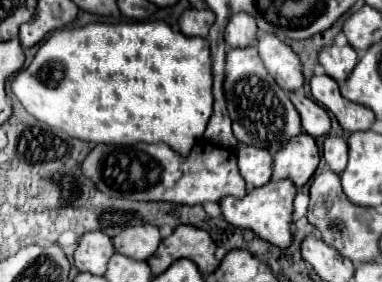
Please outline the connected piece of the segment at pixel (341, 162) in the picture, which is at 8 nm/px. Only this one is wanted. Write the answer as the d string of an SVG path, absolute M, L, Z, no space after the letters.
M328 136L324 140L324 158L326 158L326 164L328 164L328 168L332 172L336 172L336 174L344 172L344 168L346 168L346 152L348 152L348 146L346 146L344 138Z

